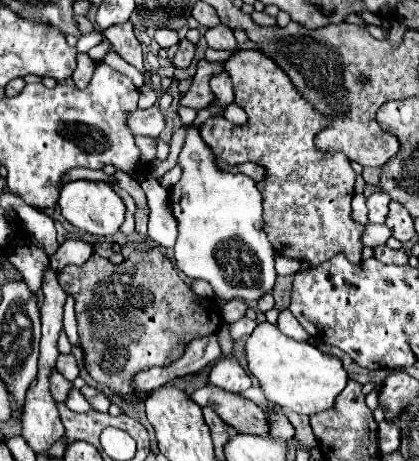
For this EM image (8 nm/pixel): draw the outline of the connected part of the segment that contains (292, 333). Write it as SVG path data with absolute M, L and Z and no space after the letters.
M284 309L280 315L278 315L278 329L284 333L284 335L288 335L288 337L292 337L292 339L296 339L296 341L310 341L312 337L310 337L310 333L294 319L294 315L288 311L288 309Z

